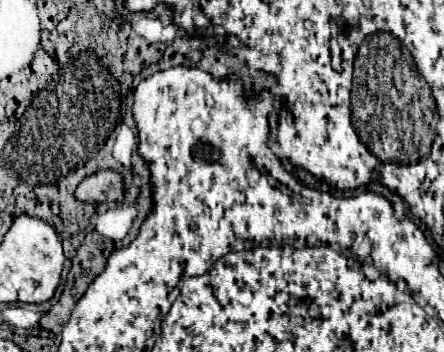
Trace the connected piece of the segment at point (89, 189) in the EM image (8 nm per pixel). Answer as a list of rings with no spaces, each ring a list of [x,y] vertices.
[[[97,171],[95,175],[89,175],[77,185],[75,199],[87,203],[121,201],[123,199],[121,175],[115,171]]]

